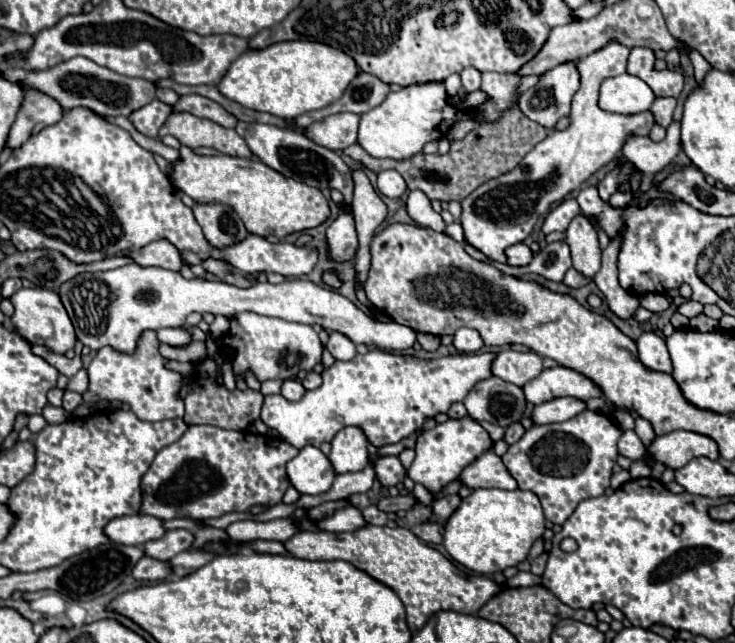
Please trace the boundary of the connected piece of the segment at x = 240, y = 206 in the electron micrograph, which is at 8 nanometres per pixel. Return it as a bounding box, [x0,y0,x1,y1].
[170,146,330,238]

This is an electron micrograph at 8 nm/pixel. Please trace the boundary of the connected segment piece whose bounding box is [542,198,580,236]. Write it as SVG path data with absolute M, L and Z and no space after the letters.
M568 198L568 200L560 202L560 204L548 214L548 218L544 220L542 232L544 232L546 236L548 236L550 232L556 232L556 230L564 232L576 214L580 214L580 206L578 206L578 202L576 202L574 198Z

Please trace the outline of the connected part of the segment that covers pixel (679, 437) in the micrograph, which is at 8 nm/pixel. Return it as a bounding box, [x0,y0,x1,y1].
[646,430,718,470]

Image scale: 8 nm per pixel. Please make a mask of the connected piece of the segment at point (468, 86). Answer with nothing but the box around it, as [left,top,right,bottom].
[460,68,480,92]

